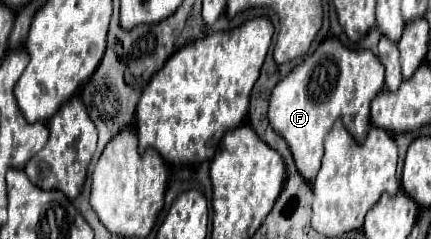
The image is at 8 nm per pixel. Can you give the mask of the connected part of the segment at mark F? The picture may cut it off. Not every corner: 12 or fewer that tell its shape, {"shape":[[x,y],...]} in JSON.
{"shape":[[323,40],[277,82],[269,122],[307,182],[337,118],[369,130],[383,66]]}

